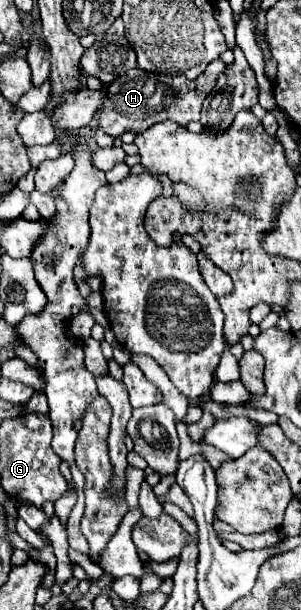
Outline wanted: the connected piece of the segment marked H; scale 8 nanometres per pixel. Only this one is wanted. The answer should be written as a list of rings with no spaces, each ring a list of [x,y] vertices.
[[[215,59],[207,65],[205,73],[201,73],[193,81],[187,81],[187,77],[181,77],[181,75],[167,77],[161,73],[149,73],[139,67],[129,69],[125,75],[117,77],[117,81],[113,81],[107,87],[107,95],[99,111],[99,127],[109,135],[119,137],[127,131],[141,133],[149,129],[149,125],[155,125],[165,119],[171,119],[183,127],[191,121],[199,121],[201,105],[205,97],[213,91],[219,75],[225,73],[225,69],[227,69],[227,63],[223,59]]]

